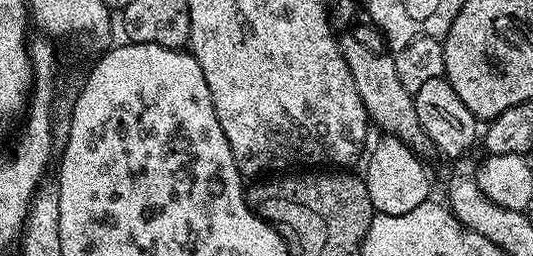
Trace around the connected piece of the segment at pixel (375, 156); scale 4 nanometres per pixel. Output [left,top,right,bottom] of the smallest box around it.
[362,135,432,217]

